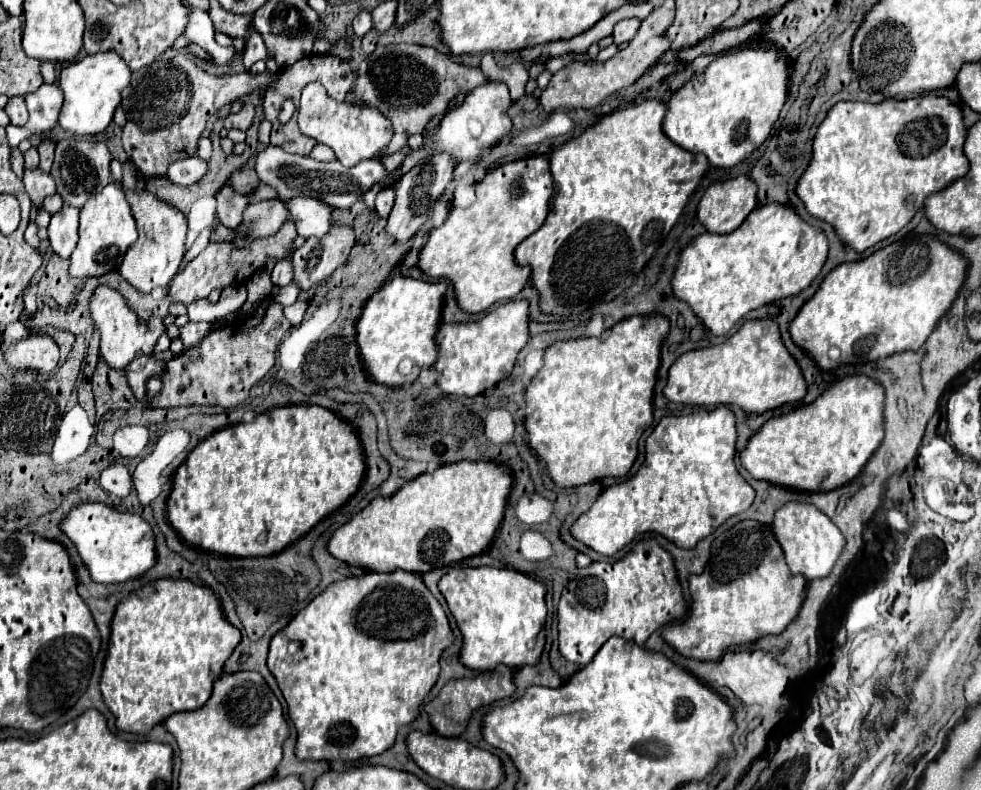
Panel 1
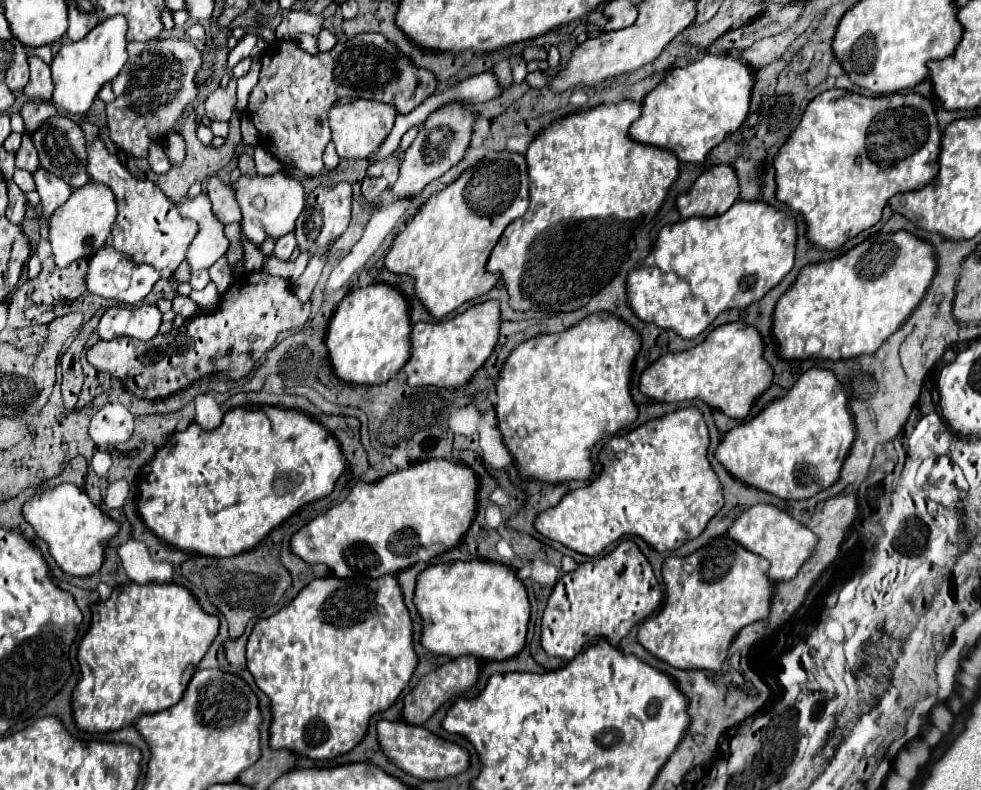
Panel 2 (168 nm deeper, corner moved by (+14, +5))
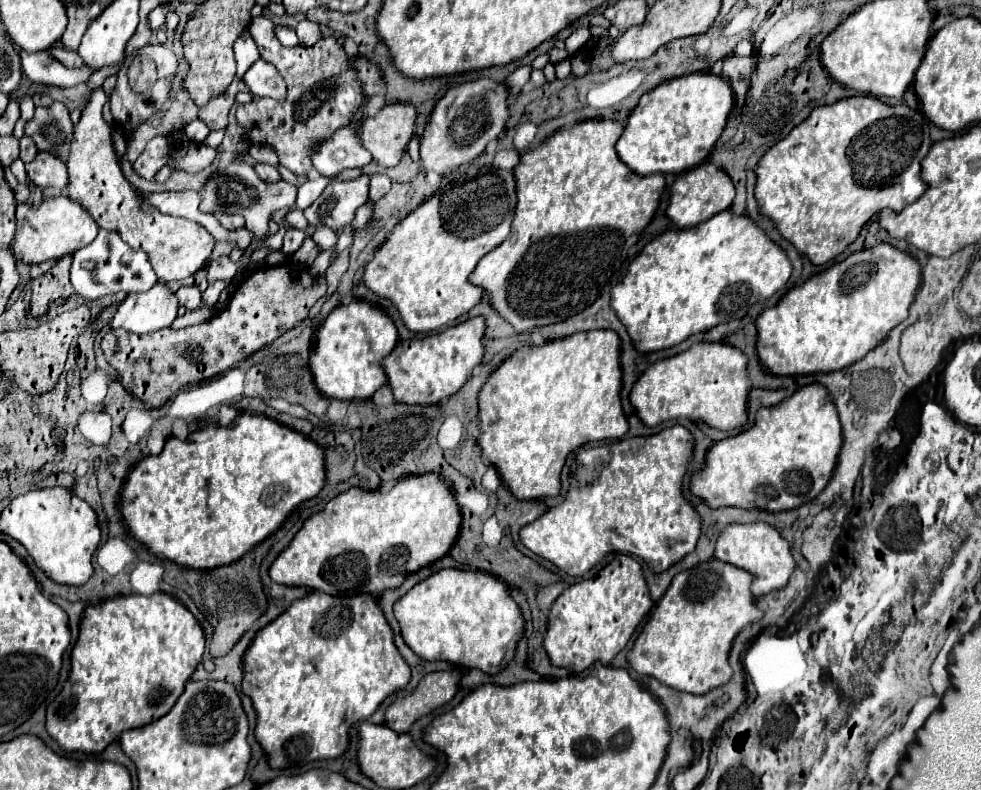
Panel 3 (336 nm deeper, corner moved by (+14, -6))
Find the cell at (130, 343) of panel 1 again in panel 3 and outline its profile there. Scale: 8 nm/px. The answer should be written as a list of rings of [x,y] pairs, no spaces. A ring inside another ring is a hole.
[[[156,281],[156,287],[152,287],[152,291],[128,295],[118,307],[110,327],[144,335],[172,325],[176,317],[178,317],[176,293],[166,283]]]

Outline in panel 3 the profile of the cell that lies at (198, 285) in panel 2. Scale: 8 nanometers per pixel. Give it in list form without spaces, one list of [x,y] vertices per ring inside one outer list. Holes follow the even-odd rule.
[[[220,255],[218,259],[214,259],[208,267],[208,281],[214,283],[216,279],[226,279],[232,281],[232,277],[236,275],[238,265],[228,257],[228,255]]]

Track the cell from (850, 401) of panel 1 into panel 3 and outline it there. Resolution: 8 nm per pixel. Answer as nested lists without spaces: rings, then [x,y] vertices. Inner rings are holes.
[[[806,385],[776,407],[764,411],[758,409],[754,425],[734,437],[714,443],[706,453],[704,467],[692,475],[690,493],[704,499],[708,507],[738,507],[738,509],[760,509],[760,511],[792,511],[812,499],[828,485],[836,467],[838,451],[842,445],[842,427],[838,411],[830,399],[830,393],[822,385]]]

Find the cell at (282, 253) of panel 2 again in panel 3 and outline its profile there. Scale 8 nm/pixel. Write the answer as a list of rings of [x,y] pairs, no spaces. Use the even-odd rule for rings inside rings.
[[[288,229],[286,235],[284,235],[284,247],[282,247],[282,253],[294,253],[300,249],[302,241],[308,237],[310,233],[308,231],[300,231],[300,229]]]

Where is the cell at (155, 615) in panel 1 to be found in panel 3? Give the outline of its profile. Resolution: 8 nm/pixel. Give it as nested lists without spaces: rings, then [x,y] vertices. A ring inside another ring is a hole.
[[[154,593],[150,597],[144,597],[144,595],[128,595],[128,597],[114,597],[114,599],[106,599],[104,603],[98,603],[98,605],[90,605],[86,607],[84,615],[82,615],[82,621],[80,621],[80,635],[78,635],[78,641],[70,653],[70,661],[72,661],[72,669],[70,669],[70,677],[68,681],[64,683],[64,689],[62,693],[48,705],[48,711],[46,711],[46,731],[52,735],[52,739],[64,749],[64,751],[84,751],[84,753],[102,753],[112,741],[116,741],[120,737],[122,731],[128,731],[128,729],[136,729],[136,727],[142,727],[150,721],[156,721],[160,719],[162,715],[166,715],[174,703],[178,701],[178,697],[182,695],[184,691],[184,685],[186,681],[190,679],[190,675],[194,673],[196,665],[200,663],[202,659],[202,653],[204,653],[204,631],[200,629],[198,621],[194,619],[194,615],[182,605],[178,603],[172,595],[168,593]]]

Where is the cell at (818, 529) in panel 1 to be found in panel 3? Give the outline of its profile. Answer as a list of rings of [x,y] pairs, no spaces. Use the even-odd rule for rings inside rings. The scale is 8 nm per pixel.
[[[760,521],[732,523],[724,527],[724,531],[718,535],[718,541],[716,541],[716,559],[752,573],[754,581],[750,591],[754,597],[762,597],[770,591],[782,589],[794,571],[794,559],[792,559],[788,541],[774,527]]]

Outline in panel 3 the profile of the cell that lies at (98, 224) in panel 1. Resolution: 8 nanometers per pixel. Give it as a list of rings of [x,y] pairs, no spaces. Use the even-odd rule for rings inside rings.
[[[64,195],[48,197],[38,207],[30,203],[18,203],[16,207],[16,235],[12,239],[12,255],[26,265],[38,265],[46,259],[60,259],[72,255],[80,247],[92,243],[98,233],[96,221],[84,211],[78,201],[72,201]]]

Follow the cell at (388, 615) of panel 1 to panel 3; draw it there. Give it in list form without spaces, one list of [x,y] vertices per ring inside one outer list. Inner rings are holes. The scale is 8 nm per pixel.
[[[310,591],[306,597],[294,601],[282,615],[278,615],[272,623],[268,623],[266,627],[262,627],[256,637],[252,639],[250,647],[246,649],[244,657],[242,657],[242,691],[244,695],[248,695],[252,699],[254,711],[256,711],[256,739],[262,745],[266,757],[268,757],[268,765],[272,769],[298,769],[306,763],[312,763],[316,759],[328,759],[328,757],[338,757],[346,751],[348,747],[348,727],[352,723],[364,721],[368,719],[376,707],[394,691],[402,689],[408,685],[410,681],[410,667],[408,663],[402,659],[402,655],[398,653],[396,645],[394,645],[394,635],[390,625],[384,619],[384,613],[376,601],[374,595],[362,593],[362,595],[354,595],[354,597],[332,597],[324,591]]]

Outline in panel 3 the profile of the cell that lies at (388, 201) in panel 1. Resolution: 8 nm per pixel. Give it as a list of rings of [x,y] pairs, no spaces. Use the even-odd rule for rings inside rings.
[[[372,175],[370,177],[370,199],[378,201],[390,191],[390,177],[386,175]]]

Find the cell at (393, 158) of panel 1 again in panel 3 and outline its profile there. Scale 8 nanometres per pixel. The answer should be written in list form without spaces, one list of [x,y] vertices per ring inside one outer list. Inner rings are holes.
[[[524,65],[524,67],[518,67],[518,69],[516,69],[508,79],[506,79],[506,83],[510,85],[512,95],[518,95],[518,93],[520,93],[522,85],[528,83],[530,73],[532,73],[532,65]]]

